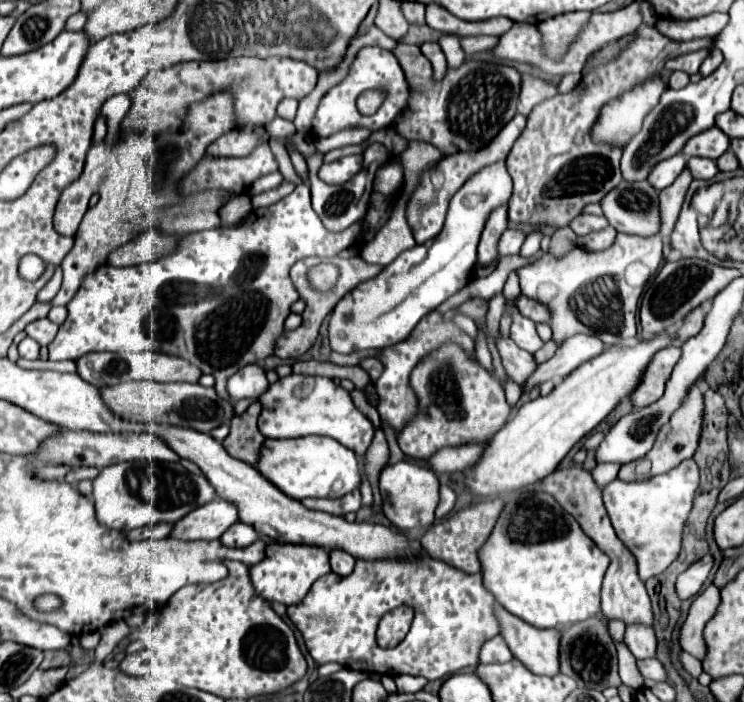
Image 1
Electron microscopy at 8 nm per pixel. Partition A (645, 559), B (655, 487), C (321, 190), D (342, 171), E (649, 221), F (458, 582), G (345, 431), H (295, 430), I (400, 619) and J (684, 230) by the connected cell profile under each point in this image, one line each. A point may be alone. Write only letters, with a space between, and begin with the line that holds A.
A B
C
D
E
F
G H
I
J

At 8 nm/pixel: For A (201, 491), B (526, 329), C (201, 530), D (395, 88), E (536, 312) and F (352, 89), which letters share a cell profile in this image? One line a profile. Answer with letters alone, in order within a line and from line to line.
A
B
C
D F
E

